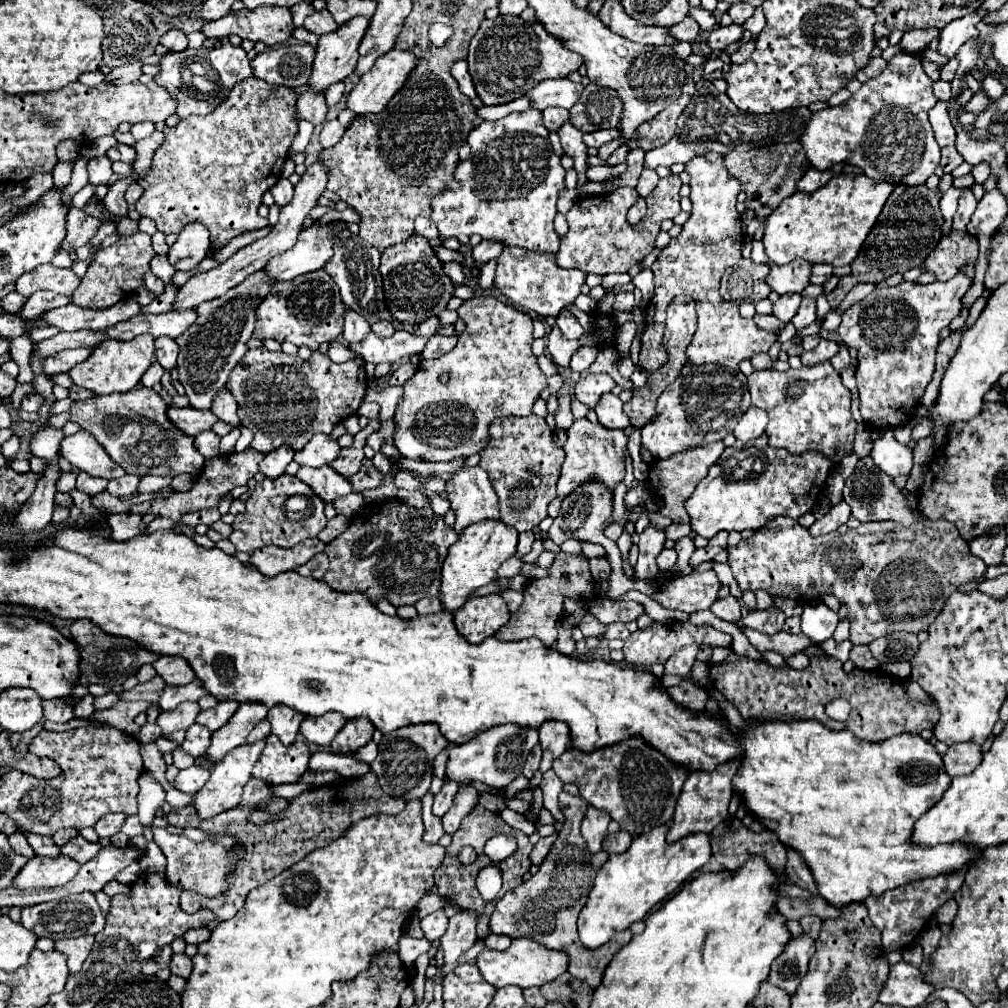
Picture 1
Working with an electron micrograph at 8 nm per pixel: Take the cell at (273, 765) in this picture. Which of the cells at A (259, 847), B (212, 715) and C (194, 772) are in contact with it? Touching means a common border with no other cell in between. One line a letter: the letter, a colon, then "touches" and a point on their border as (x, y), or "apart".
A: touches (262, 780)
B: apart
C: apart

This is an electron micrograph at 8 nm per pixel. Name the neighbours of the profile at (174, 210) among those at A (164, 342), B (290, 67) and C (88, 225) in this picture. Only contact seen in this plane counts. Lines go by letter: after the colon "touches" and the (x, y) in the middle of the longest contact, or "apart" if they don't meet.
A: apart
B: touches (272, 83)
C: apart

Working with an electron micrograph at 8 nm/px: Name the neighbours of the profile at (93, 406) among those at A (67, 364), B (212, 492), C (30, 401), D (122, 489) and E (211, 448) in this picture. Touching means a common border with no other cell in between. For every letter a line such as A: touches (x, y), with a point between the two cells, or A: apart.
A: apart
B: touches (202, 468)
C: apart
D: touches (134, 474)
E: touches (197, 449)

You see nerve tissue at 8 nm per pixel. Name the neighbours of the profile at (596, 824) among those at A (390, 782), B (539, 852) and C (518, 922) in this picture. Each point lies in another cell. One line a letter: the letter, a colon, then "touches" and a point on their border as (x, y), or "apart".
A: apart
B: apart
C: touches (581, 832)

